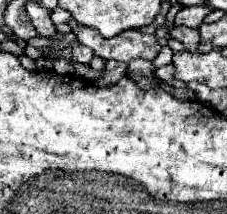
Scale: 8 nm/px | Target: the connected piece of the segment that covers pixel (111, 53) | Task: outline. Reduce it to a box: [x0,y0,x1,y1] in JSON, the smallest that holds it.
[68,19,160,63]

